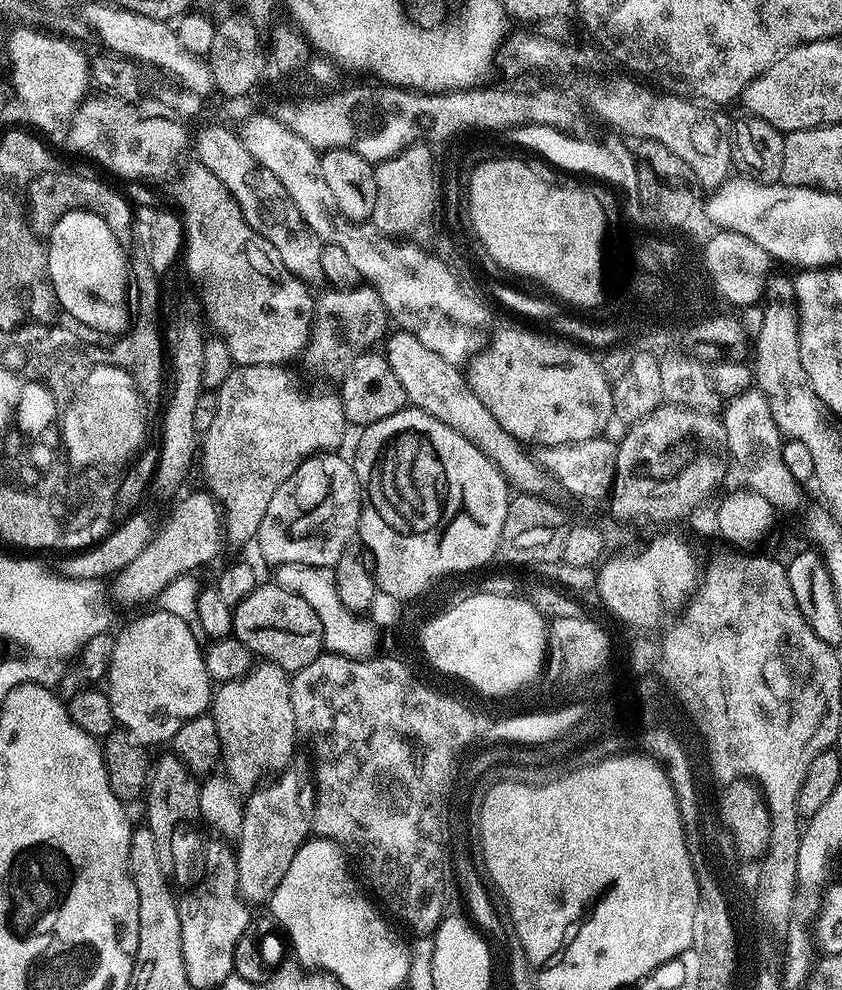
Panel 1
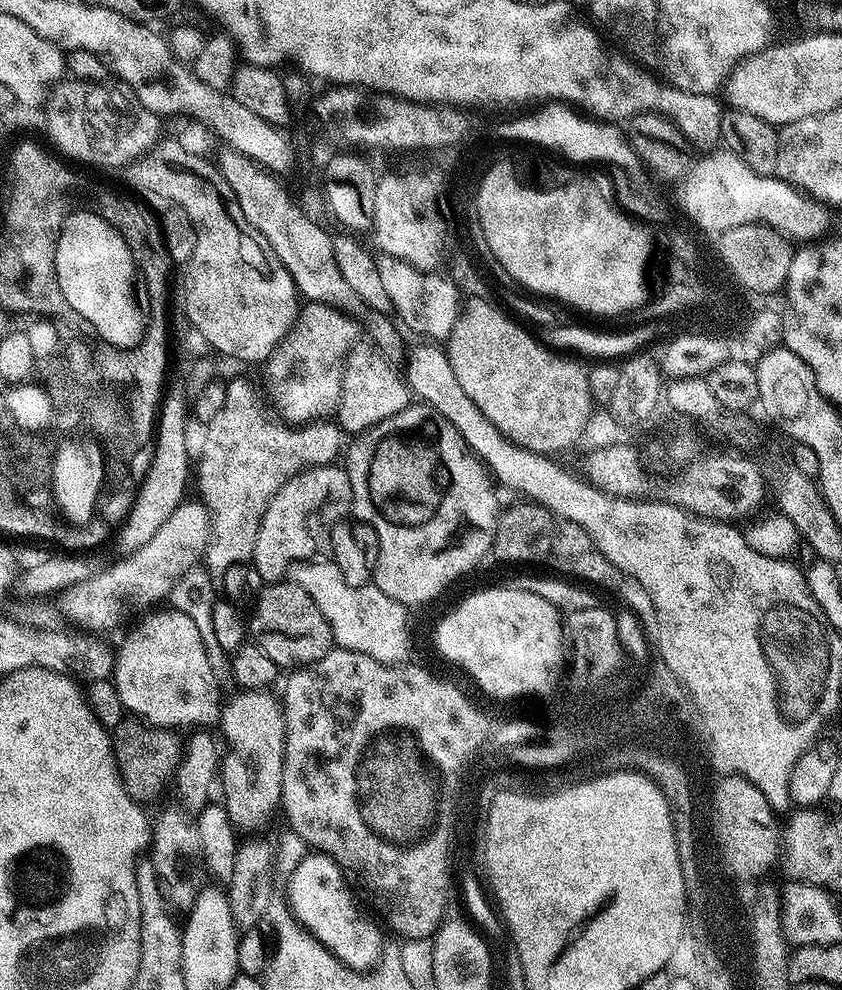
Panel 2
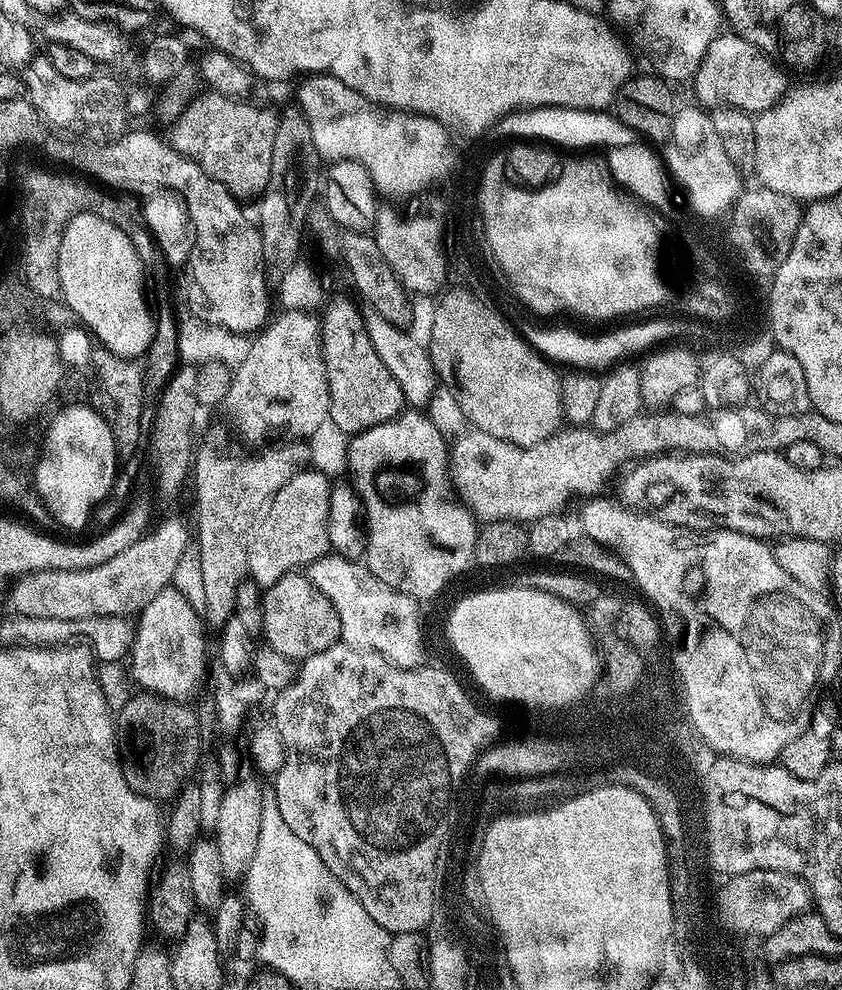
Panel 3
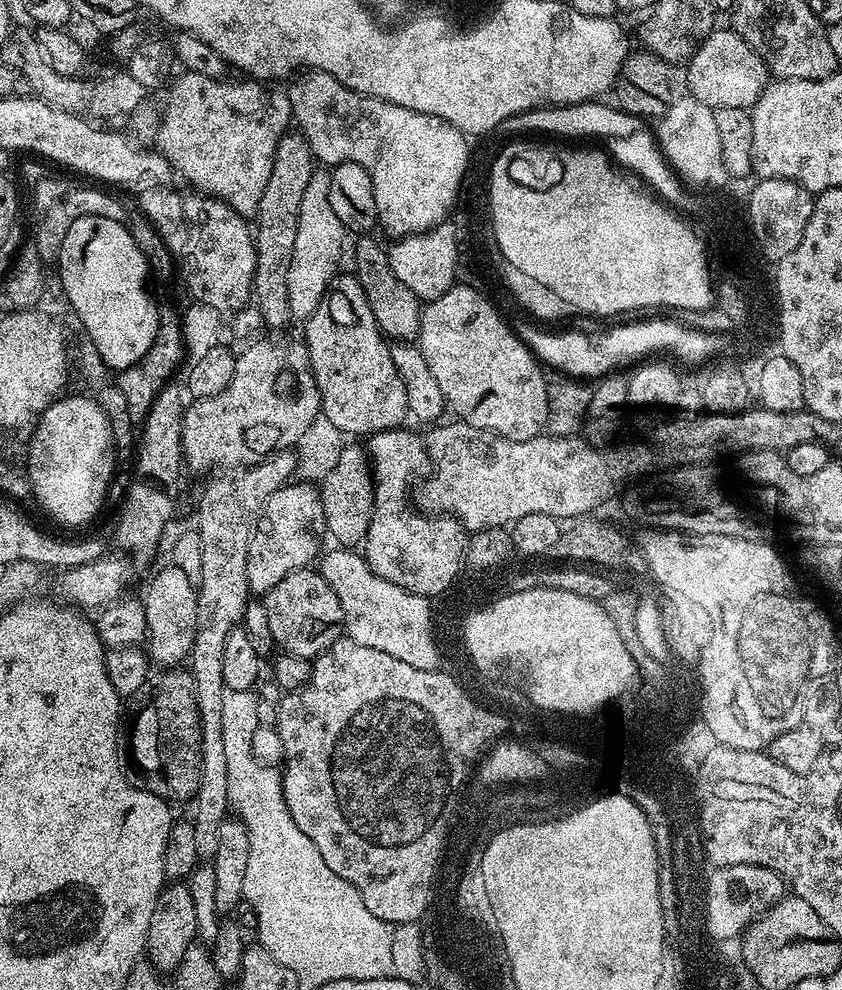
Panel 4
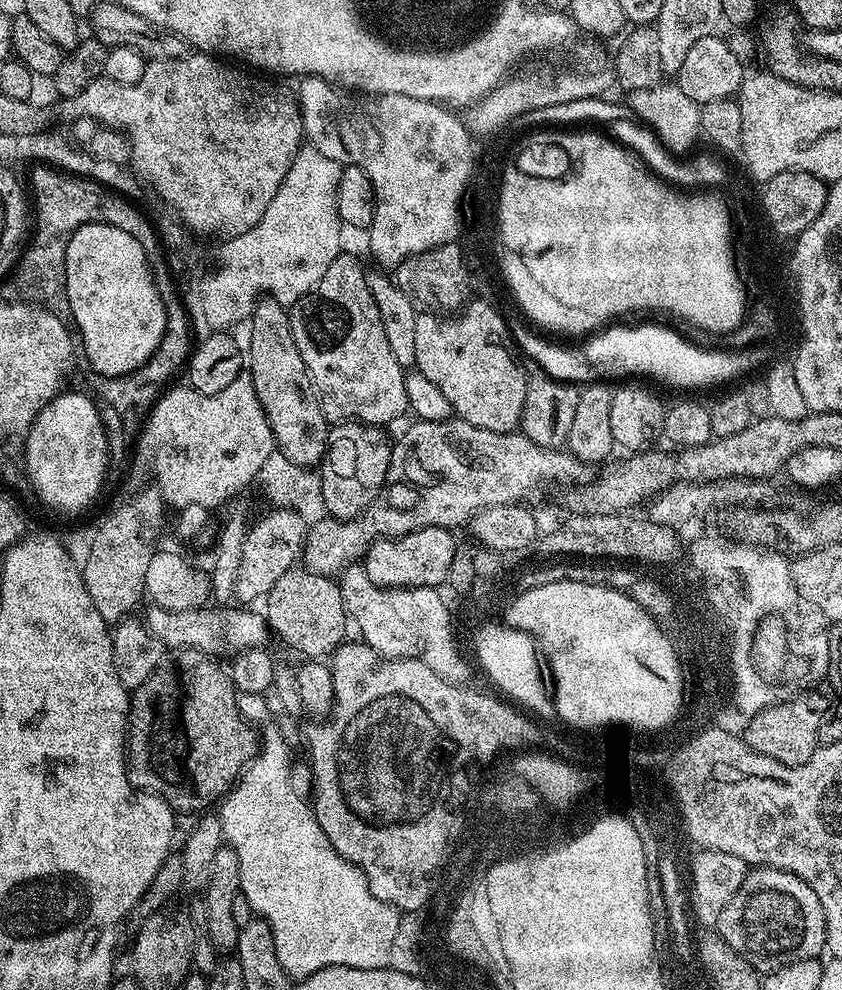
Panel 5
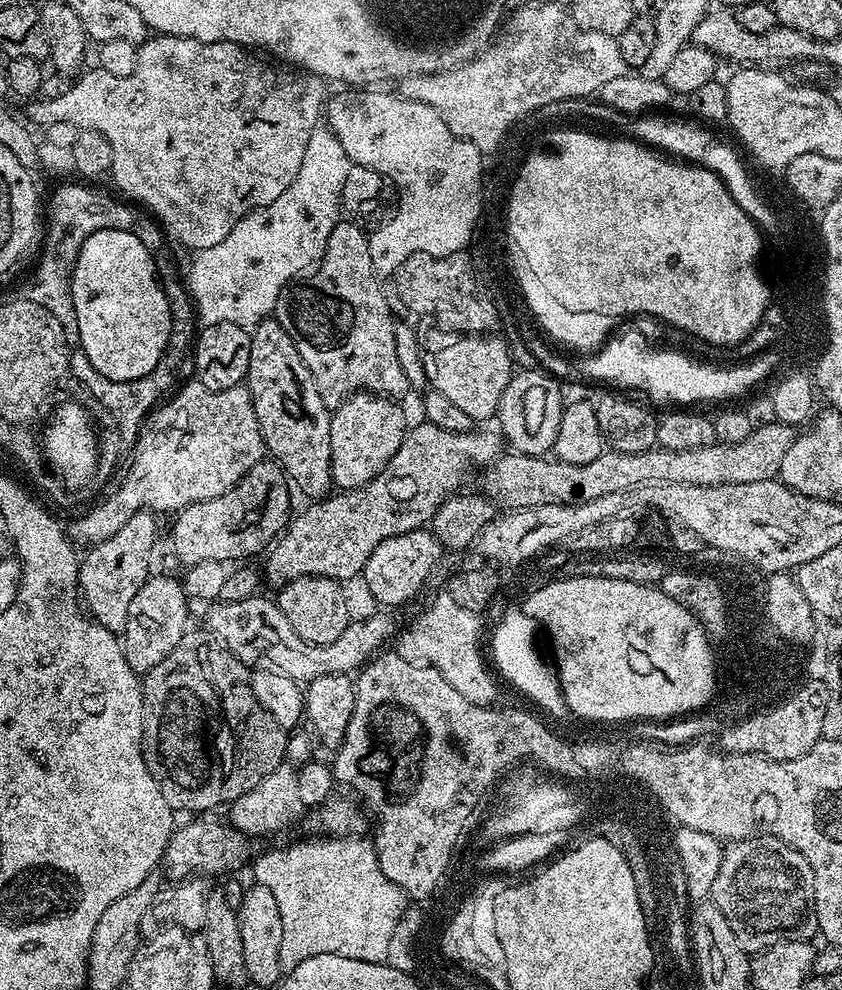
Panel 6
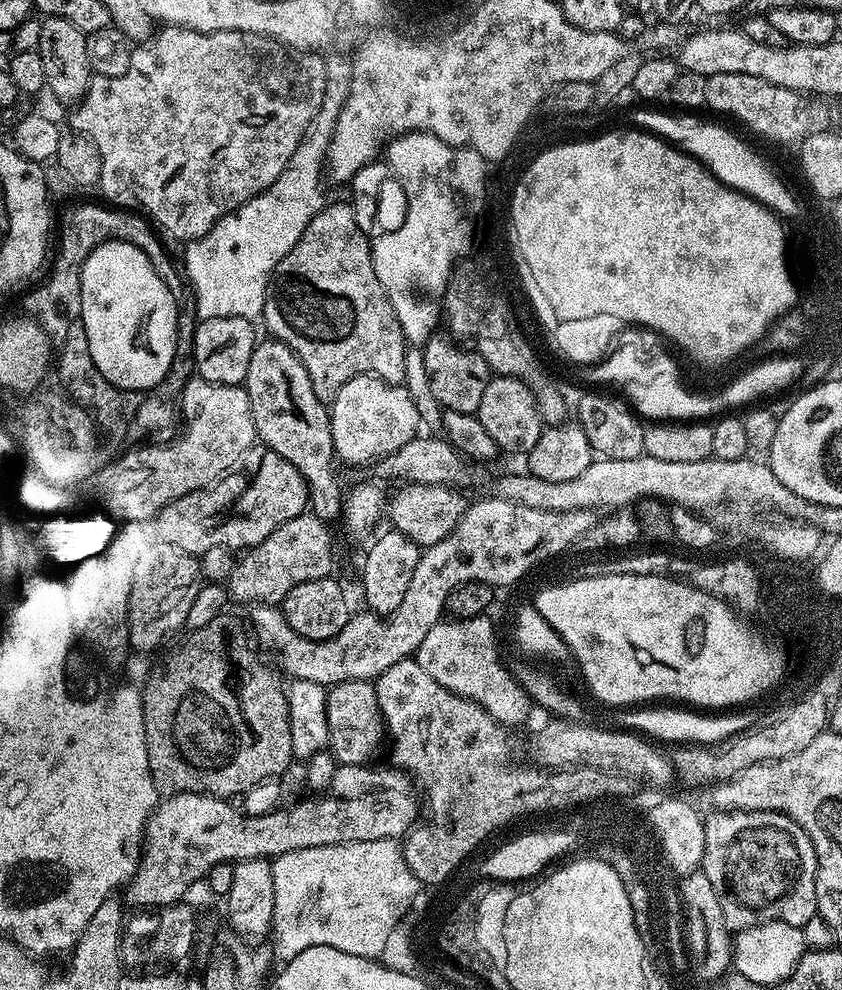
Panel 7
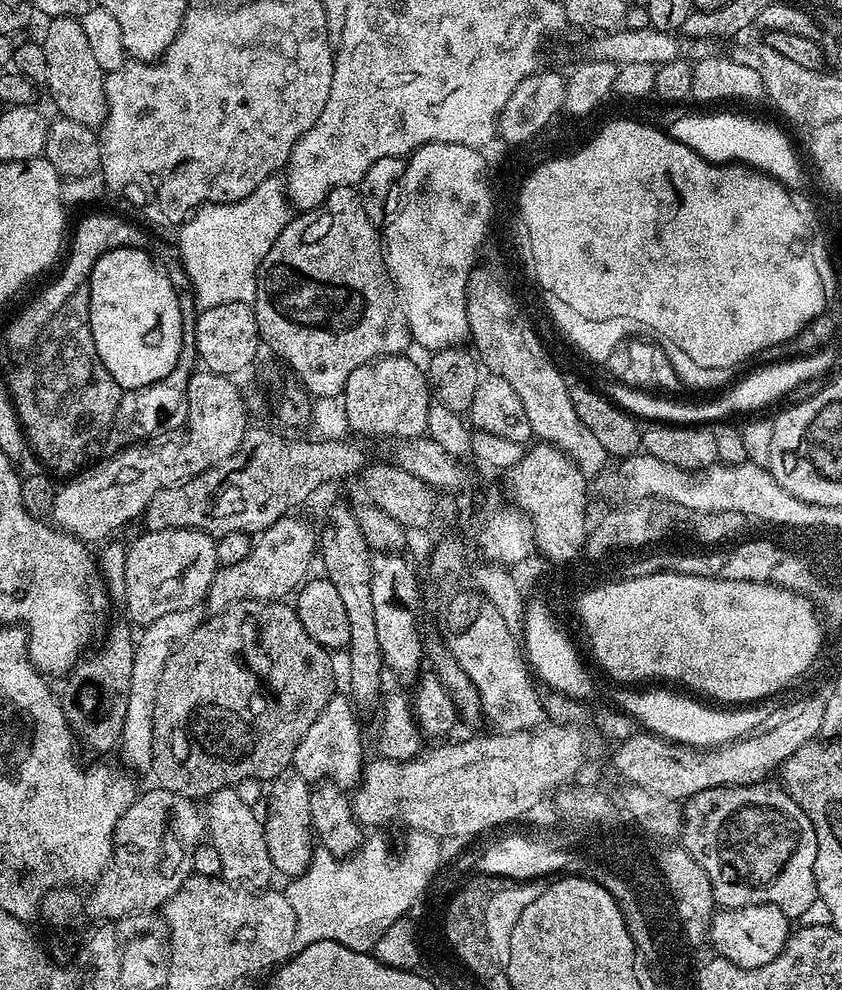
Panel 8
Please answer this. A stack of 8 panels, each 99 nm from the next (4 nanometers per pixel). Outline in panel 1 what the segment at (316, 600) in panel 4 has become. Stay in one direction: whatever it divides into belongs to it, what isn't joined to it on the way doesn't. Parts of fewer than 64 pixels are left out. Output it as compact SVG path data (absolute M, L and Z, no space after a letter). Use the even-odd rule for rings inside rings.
M274 582L261 583L250 594L246 594L242 602L234 605L231 635L235 636L238 642L242 642L242 646L250 649L253 657L274 663L289 674L310 666L310 662L314 662L314 658L318 658L325 651L322 624L318 622L318 614L314 614L314 610L310 610L310 606L306 606L300 596L290 594L290 590L282 590L282 586Z

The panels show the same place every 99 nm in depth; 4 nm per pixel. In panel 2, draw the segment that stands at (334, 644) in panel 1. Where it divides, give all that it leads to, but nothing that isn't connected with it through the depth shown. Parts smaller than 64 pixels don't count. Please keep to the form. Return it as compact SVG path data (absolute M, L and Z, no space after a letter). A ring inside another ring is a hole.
M328 558L293 564L290 580L314 598L314 604L322 610L326 622L330 622L333 641L339 647L361 652L383 664L397 664L405 657L405 633L410 629L409 609L382 594L375 583L369 582L361 588L350 586L346 578L342 578L342 570Z

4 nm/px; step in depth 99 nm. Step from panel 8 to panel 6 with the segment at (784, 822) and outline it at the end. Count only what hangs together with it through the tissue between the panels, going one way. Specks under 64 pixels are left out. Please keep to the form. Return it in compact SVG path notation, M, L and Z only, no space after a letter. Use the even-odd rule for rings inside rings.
M757 834L747 840L731 841L724 848L722 866L718 870L718 878L714 878L711 903L726 914L726 922L745 941L755 936L772 936L777 941L800 940L811 941L817 935L816 927L816 895L814 894L814 874L810 870L810 862L802 858L798 850L794 850L777 836Z

